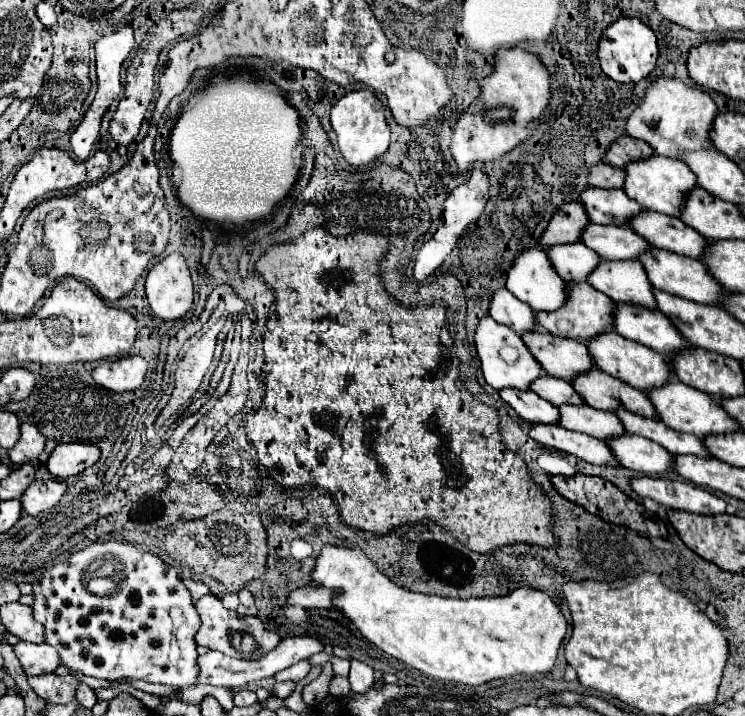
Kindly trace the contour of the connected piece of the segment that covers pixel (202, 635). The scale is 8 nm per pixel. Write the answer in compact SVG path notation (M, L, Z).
M205 595L195 603L195 609L201 615L201 629L199 629L199 637L197 637L197 645L207 647L207 649L215 649L221 651L229 657L241 657L241 659L259 659L263 657L267 651L271 651L281 637L275 631L267 631L263 627L263 623L255 617L255 615L237 615L231 609L225 609L221 599L217 599L215 595Z

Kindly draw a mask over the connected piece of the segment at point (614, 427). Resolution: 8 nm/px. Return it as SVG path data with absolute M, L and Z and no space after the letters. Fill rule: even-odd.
M567 405L567 407L559 407L559 411L561 411L559 425L567 427L569 431L585 433L599 441L617 439L617 437L625 435L625 427L615 413L595 411L593 407L587 407L587 405L583 405L583 407Z

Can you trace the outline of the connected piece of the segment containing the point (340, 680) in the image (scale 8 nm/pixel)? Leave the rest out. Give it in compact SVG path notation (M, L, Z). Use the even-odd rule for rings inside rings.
M335 675L335 677L331 679L329 691L331 691L331 695L347 695L347 693L351 691L351 689L349 689L349 681L347 681L347 677L339 677L339 675Z

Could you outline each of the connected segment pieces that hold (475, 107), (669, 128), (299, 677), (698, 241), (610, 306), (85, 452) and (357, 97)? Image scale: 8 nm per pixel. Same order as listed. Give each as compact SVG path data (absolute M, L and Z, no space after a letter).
M513 47L497 51L497 65L491 77L485 77L481 81L481 95L469 105L469 109L457 119L457 125L453 129L453 141L451 141L451 153L457 161L459 173L467 173L475 161L493 161L501 159L515 147L523 145L533 137L533 129L529 127L531 121L537 121L543 117L543 111L549 107L551 101L551 73L541 63L541 59L525 49Z
M659 79L647 89L647 95L635 109L635 115L629 117L627 131L631 137L649 143L657 155L681 159L681 155L689 151L713 149L709 133L713 129L715 117L717 107L703 89L687 87L677 79Z
M303 661L303 663L295 663L295 667L289 667L287 671L281 671L275 675L275 681L293 681L293 683L301 683L311 671L311 665L309 661Z
M643 211L631 229L649 239L653 247L667 249L691 259L703 259L707 249L707 239L699 231L685 225L681 219L667 219L667 215Z
M571 283L571 287L573 287L573 293L571 293L567 307L561 307L559 311L553 311L553 313L543 313L543 311L537 313L539 325L555 337L567 337L567 339L575 339L575 341L583 341L583 343L587 343L589 339L593 339L597 335L613 331L615 301L609 299L607 295L591 289L589 283Z
M67 443L67 445L59 445L51 453L47 461L47 469L55 477L73 477L83 473L87 467L95 465L99 457L101 457L101 449L97 445Z
M369 89L351 91L345 97L341 97L331 109L331 125L337 133L337 143L343 159L353 167L369 165L371 161L385 155L389 149L391 131L383 115L383 105Z

